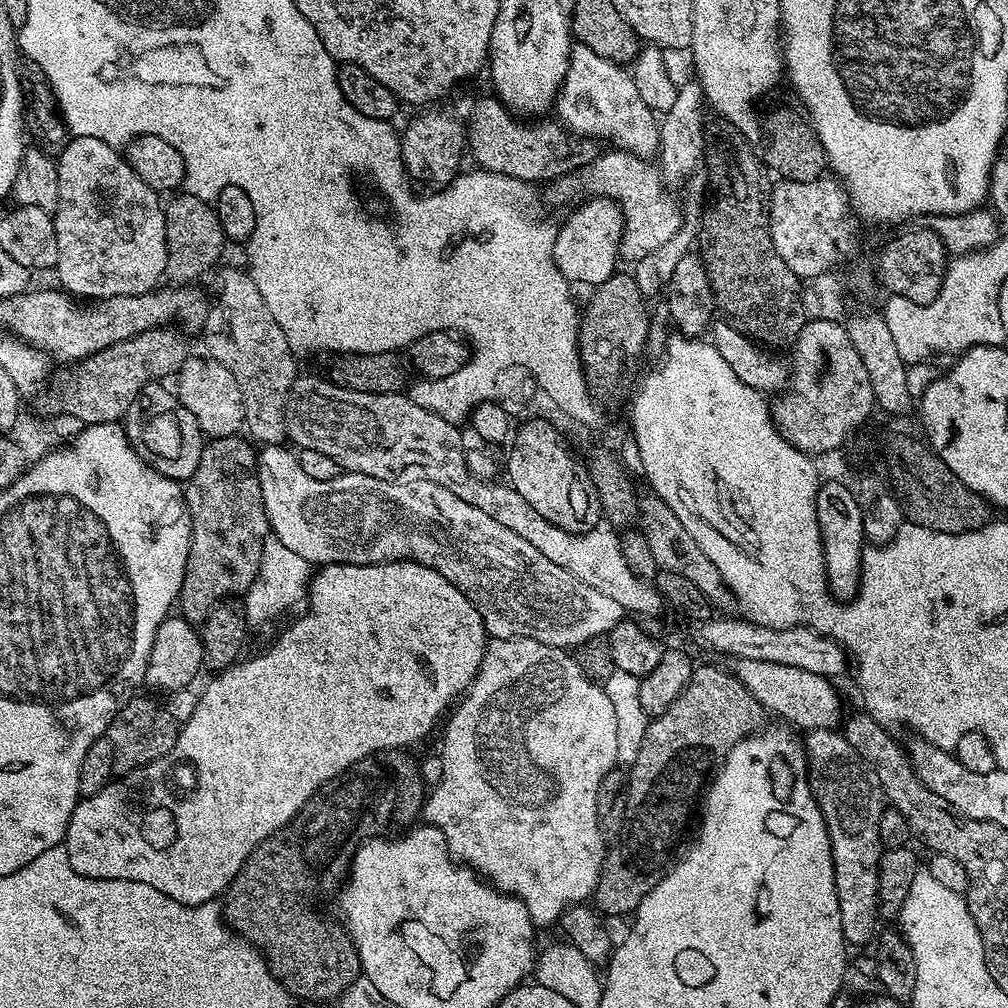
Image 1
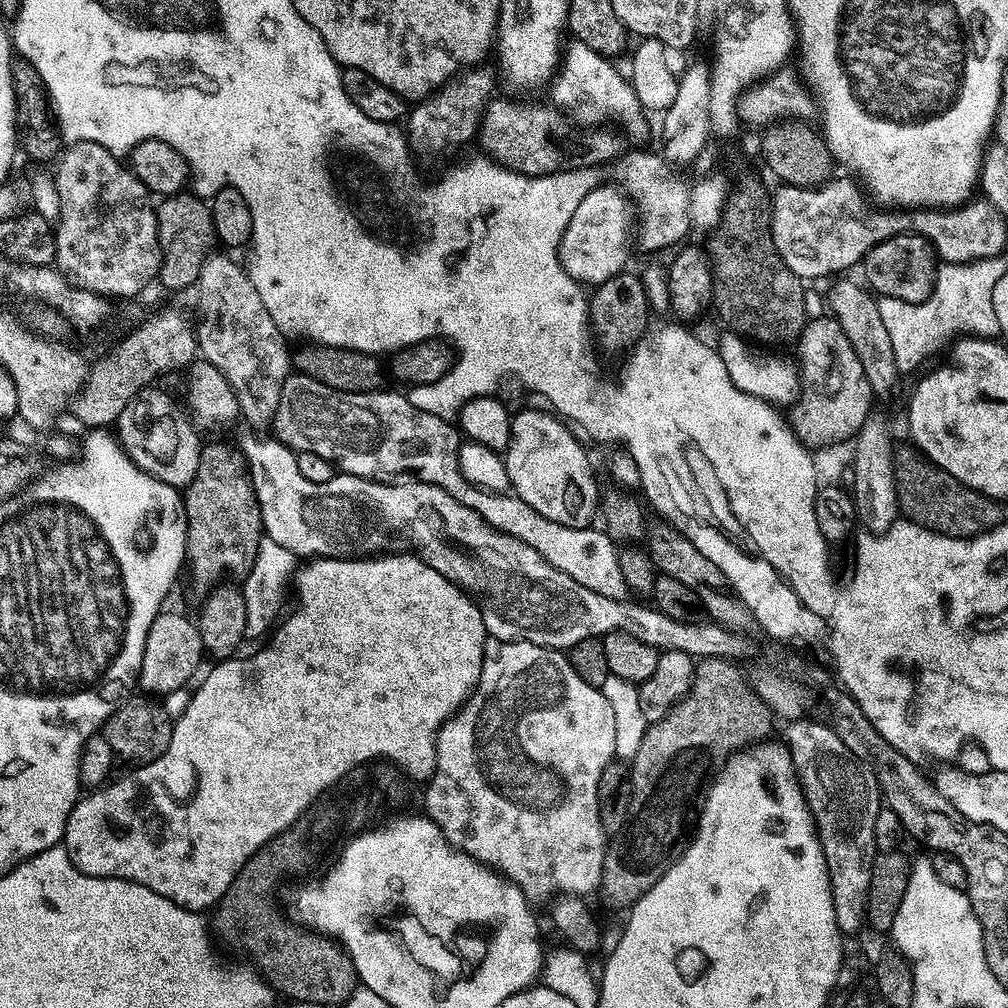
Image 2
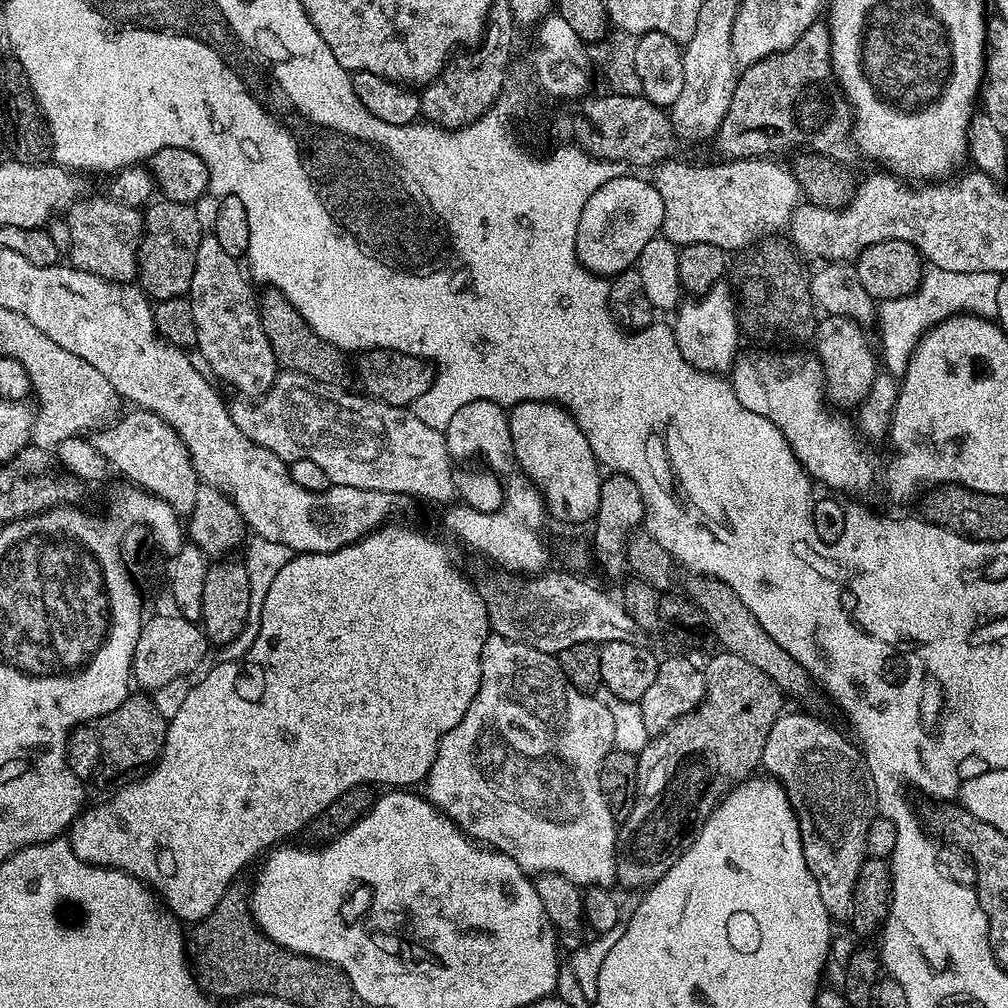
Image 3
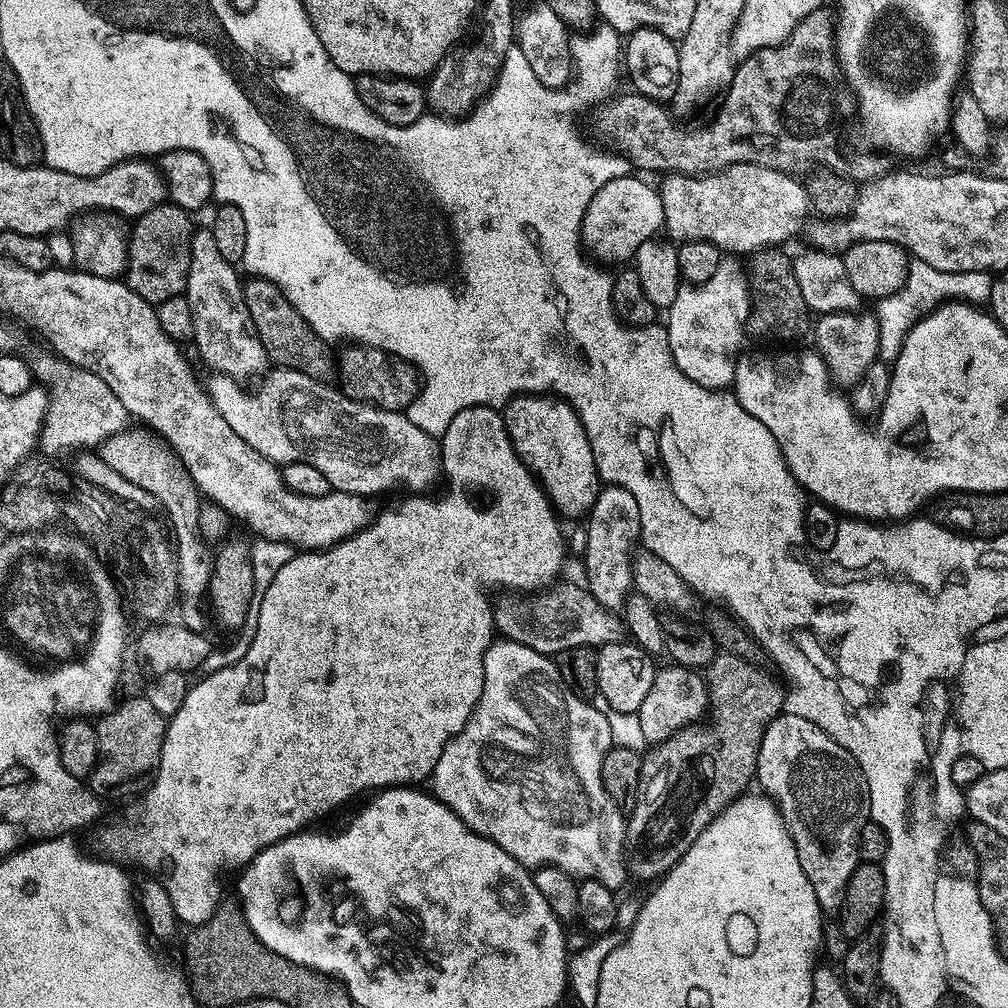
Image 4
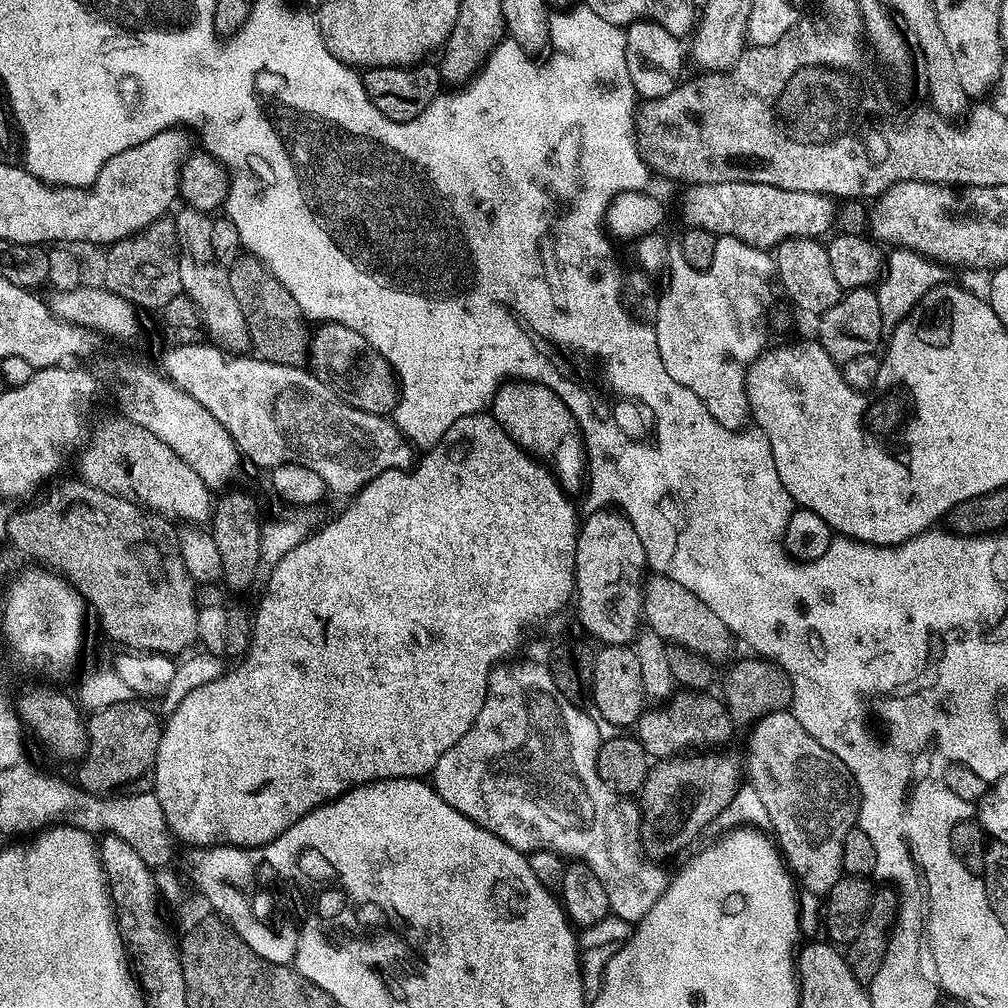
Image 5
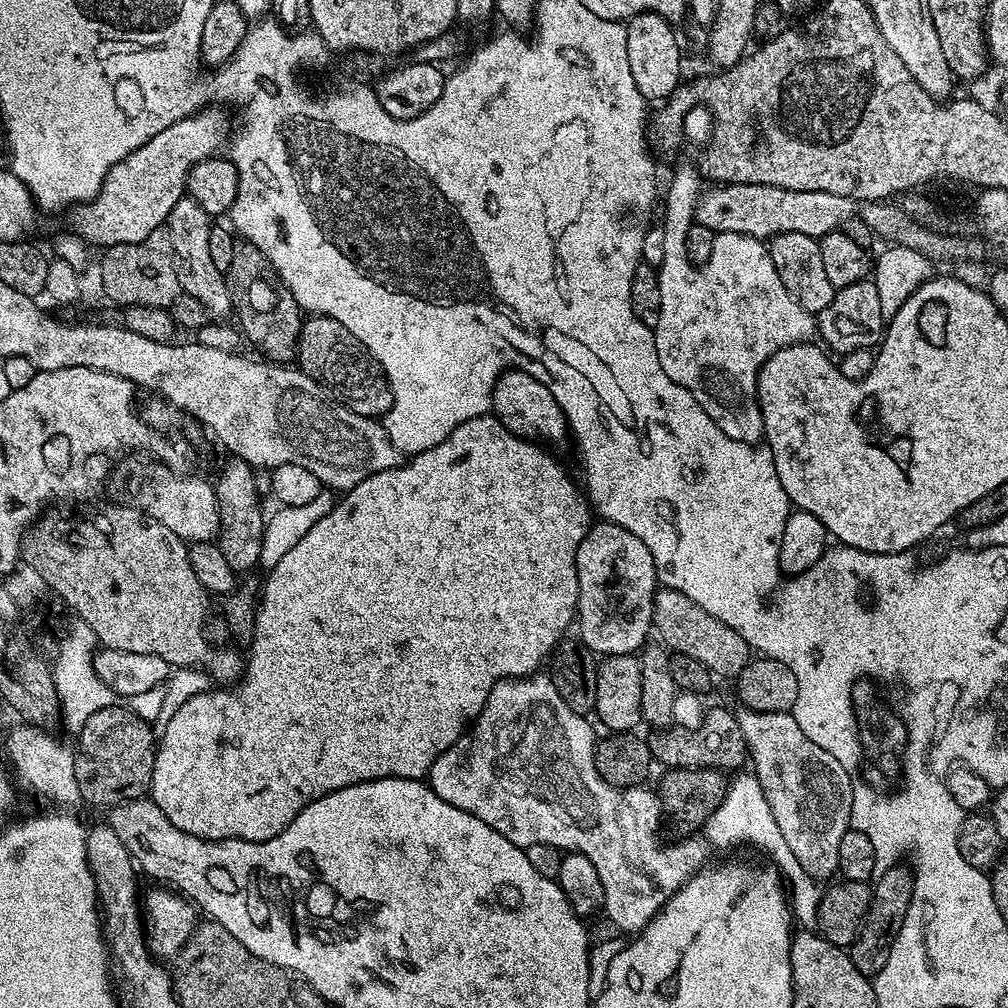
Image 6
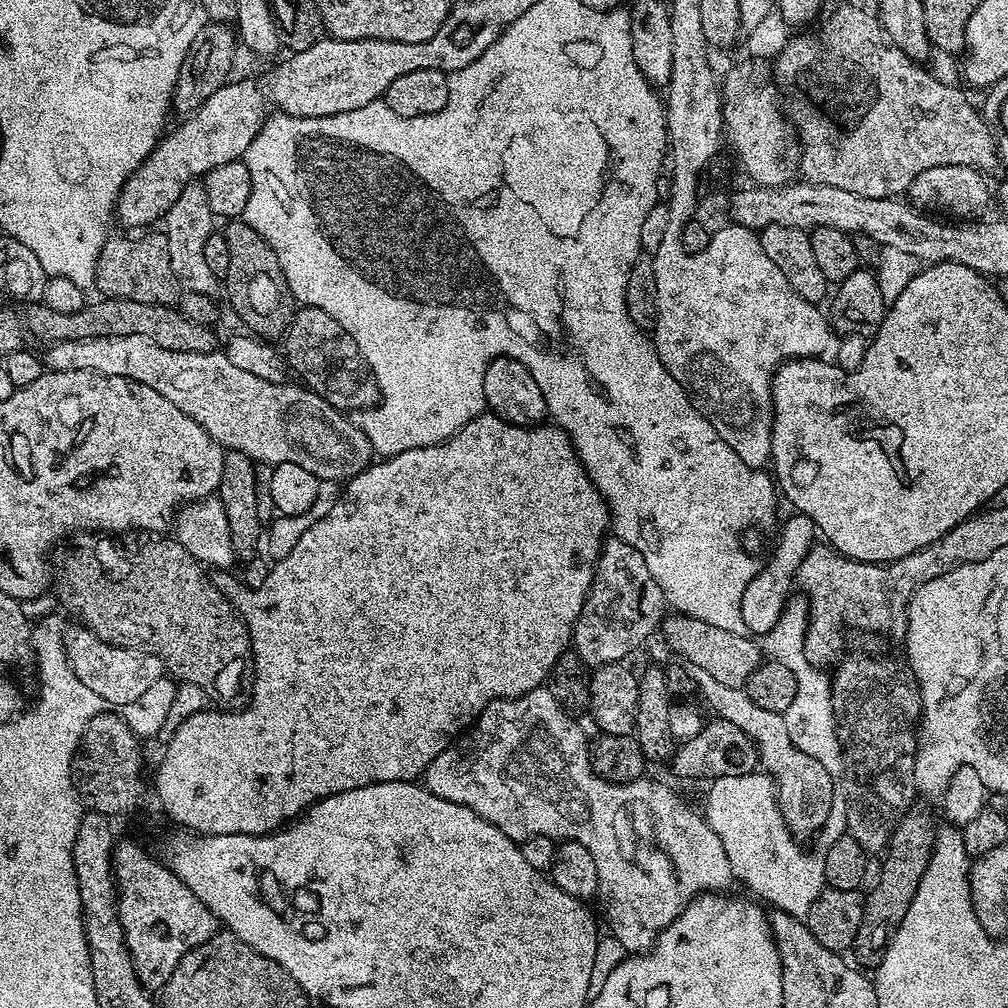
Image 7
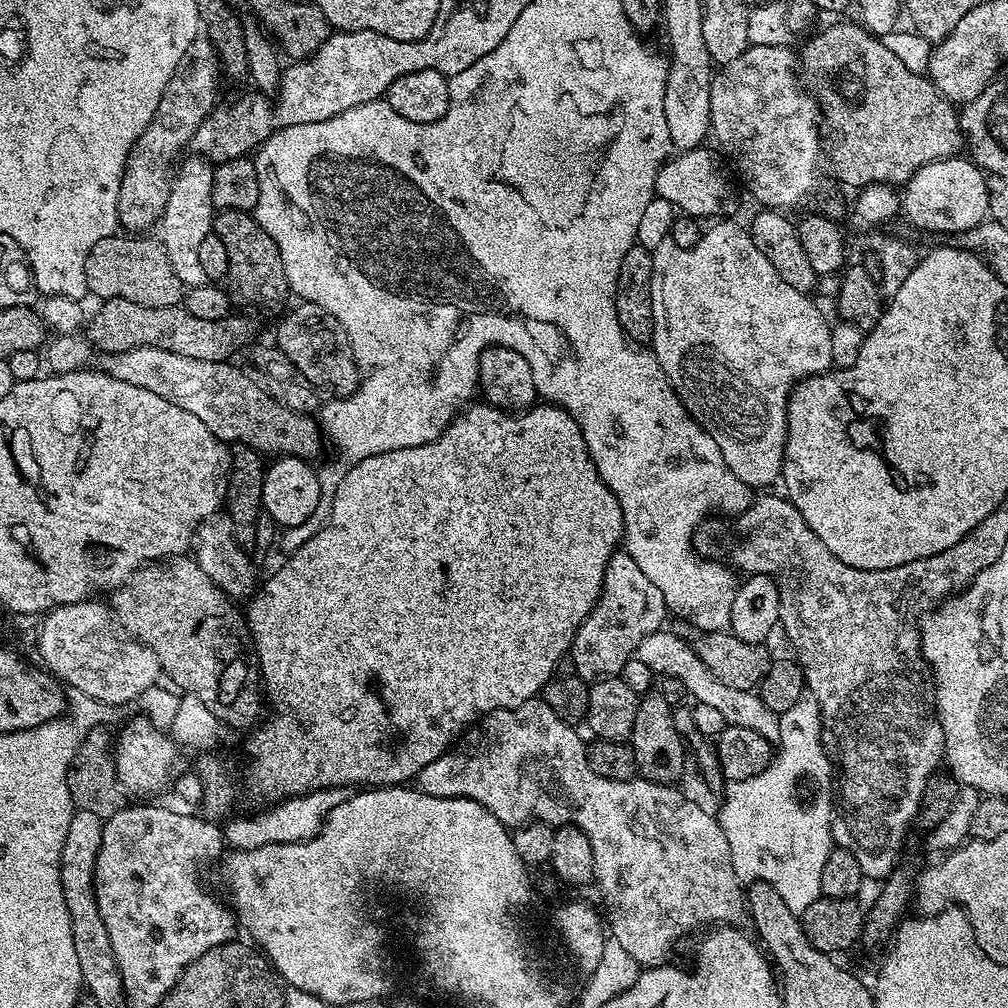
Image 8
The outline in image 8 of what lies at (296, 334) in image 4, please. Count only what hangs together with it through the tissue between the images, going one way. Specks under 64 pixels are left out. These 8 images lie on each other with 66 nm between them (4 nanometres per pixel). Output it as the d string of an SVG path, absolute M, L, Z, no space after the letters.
M238 209L217 211L214 219L214 234L218 238L222 238L223 244L226 245L226 255L230 257L230 270L226 277L226 288L230 293L233 305L241 304L244 307L241 309L244 310L252 310L248 308L272 308L275 304L282 303L287 296L290 296L286 270L282 266L278 246L274 242L274 238L270 238L270 234L266 234L266 230L262 230L262 226L251 211L240 211Z

